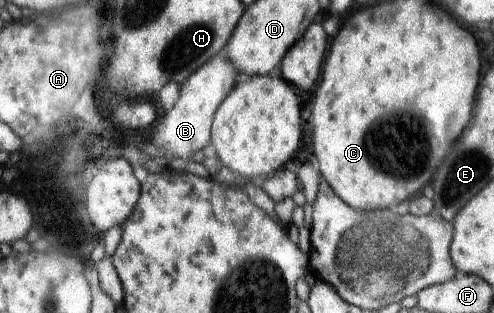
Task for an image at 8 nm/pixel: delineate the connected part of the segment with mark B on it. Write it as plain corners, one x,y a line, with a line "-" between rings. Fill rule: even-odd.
222,50
219,56
205,63
181,84
180,98
174,107
162,116
162,124
154,132
154,140
170,154
188,161
195,153
208,147
211,142
211,125
214,114
226,96
233,90
238,79
242,79

